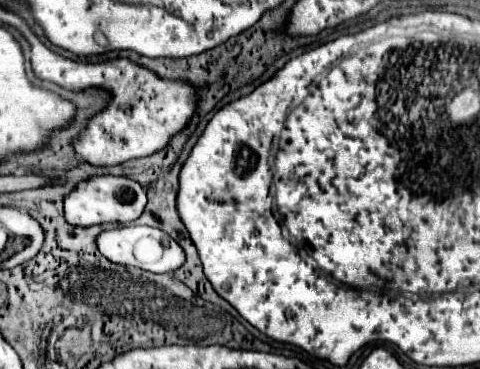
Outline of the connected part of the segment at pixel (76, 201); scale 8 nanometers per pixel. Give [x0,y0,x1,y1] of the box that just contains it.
[65,175,147,227]

